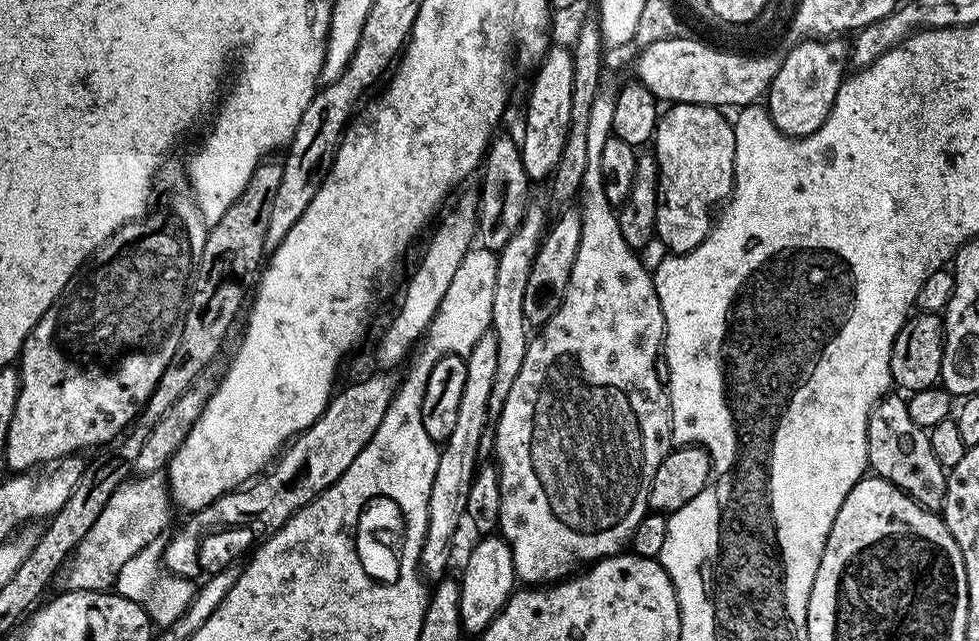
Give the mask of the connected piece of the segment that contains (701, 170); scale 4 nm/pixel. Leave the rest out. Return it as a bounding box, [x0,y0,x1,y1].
[654,104,736,254]

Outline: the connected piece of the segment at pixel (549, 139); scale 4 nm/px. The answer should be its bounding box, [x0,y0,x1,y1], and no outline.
[519,47,572,181]

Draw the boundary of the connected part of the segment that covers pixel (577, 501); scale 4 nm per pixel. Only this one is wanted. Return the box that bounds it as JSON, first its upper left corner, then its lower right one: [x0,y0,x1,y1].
[494,86,673,586]

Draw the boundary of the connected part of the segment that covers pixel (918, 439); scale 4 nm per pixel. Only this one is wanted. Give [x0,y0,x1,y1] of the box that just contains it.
[866,394,948,509]

